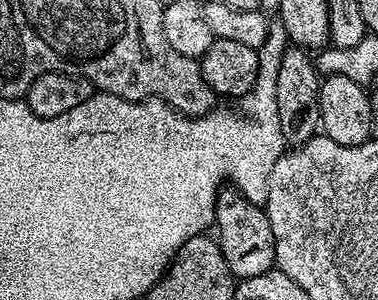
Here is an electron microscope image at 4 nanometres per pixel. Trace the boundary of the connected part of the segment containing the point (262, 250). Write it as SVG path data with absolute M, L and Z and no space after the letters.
M236 190L221 191L216 201L215 229L220 229L218 241L222 256L237 280L262 276L276 266L276 245L274 232L270 228L268 212L264 206L255 206L248 198Z

